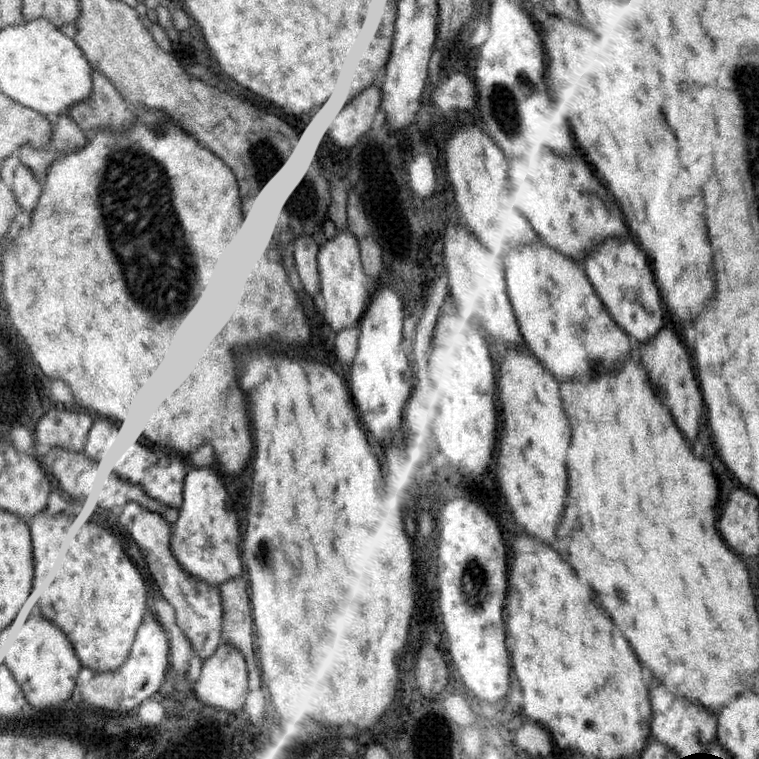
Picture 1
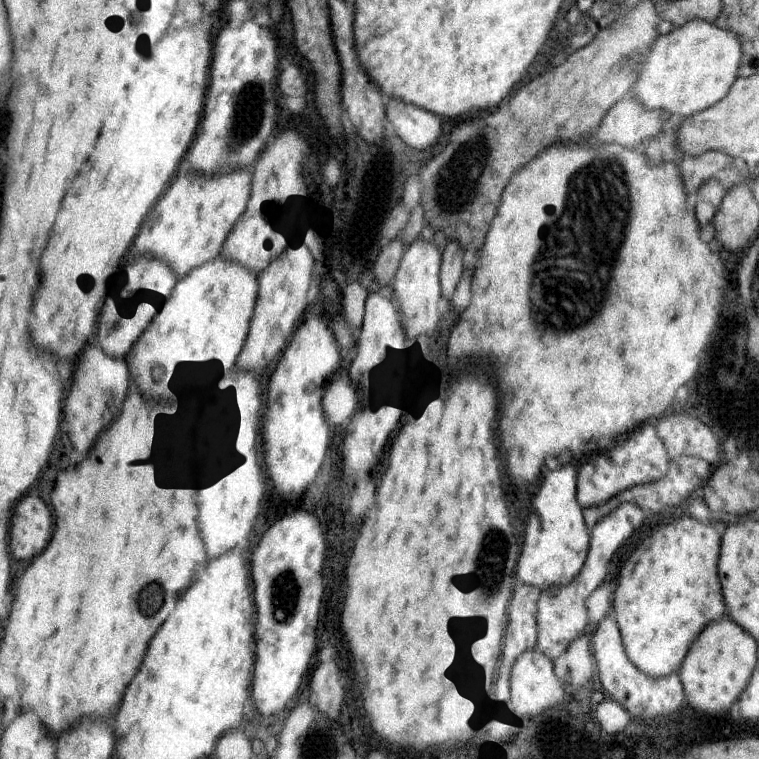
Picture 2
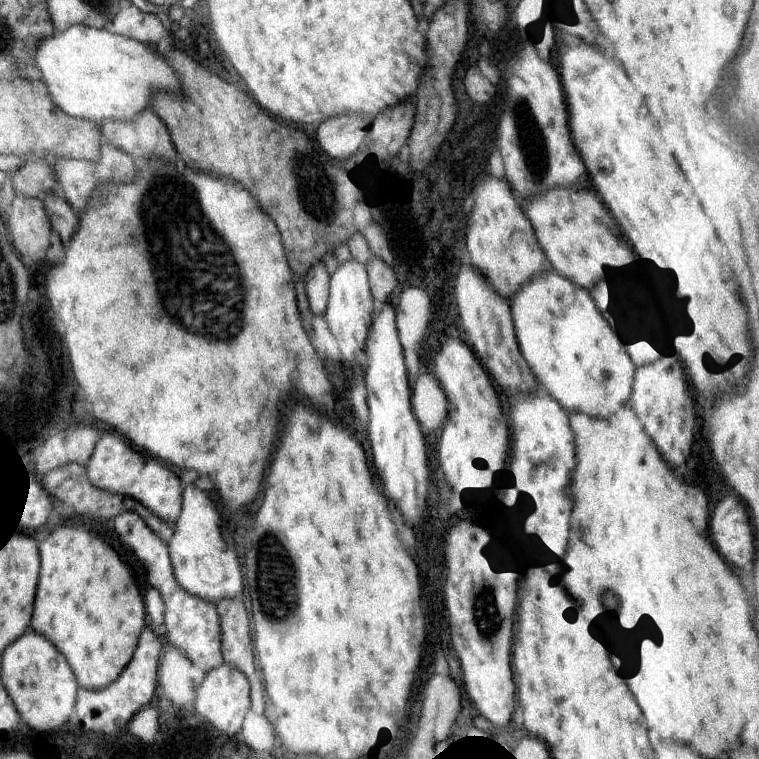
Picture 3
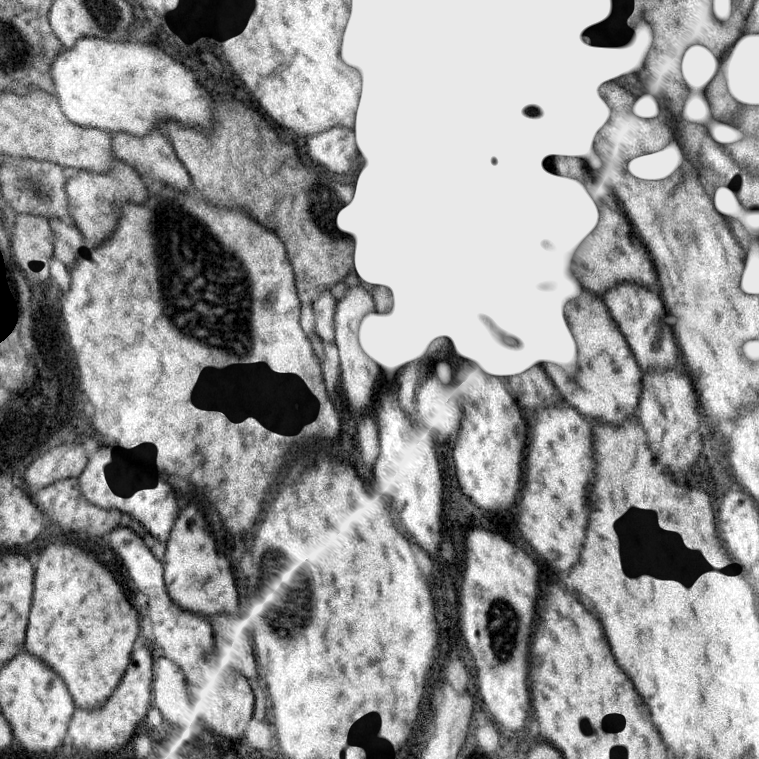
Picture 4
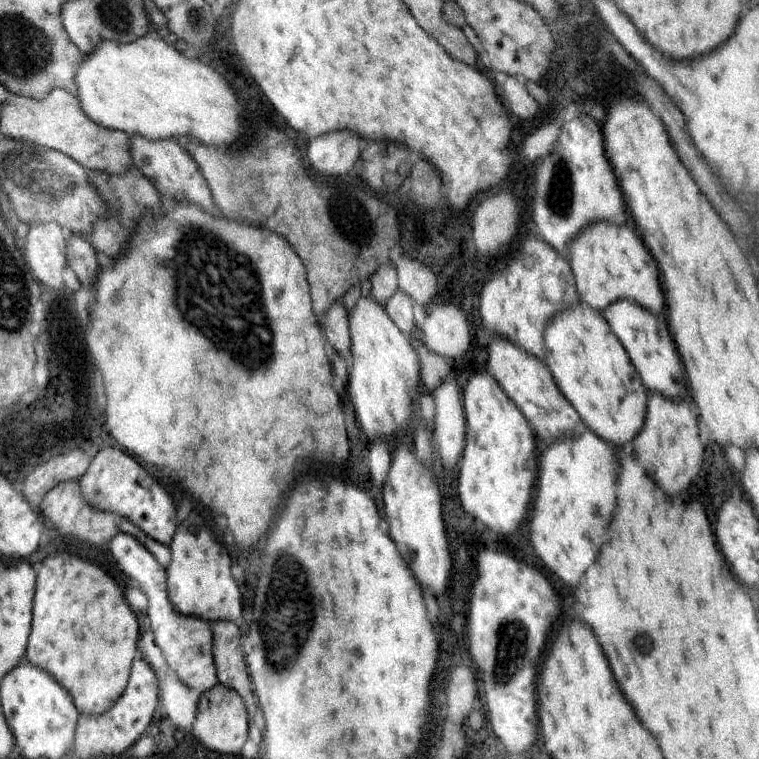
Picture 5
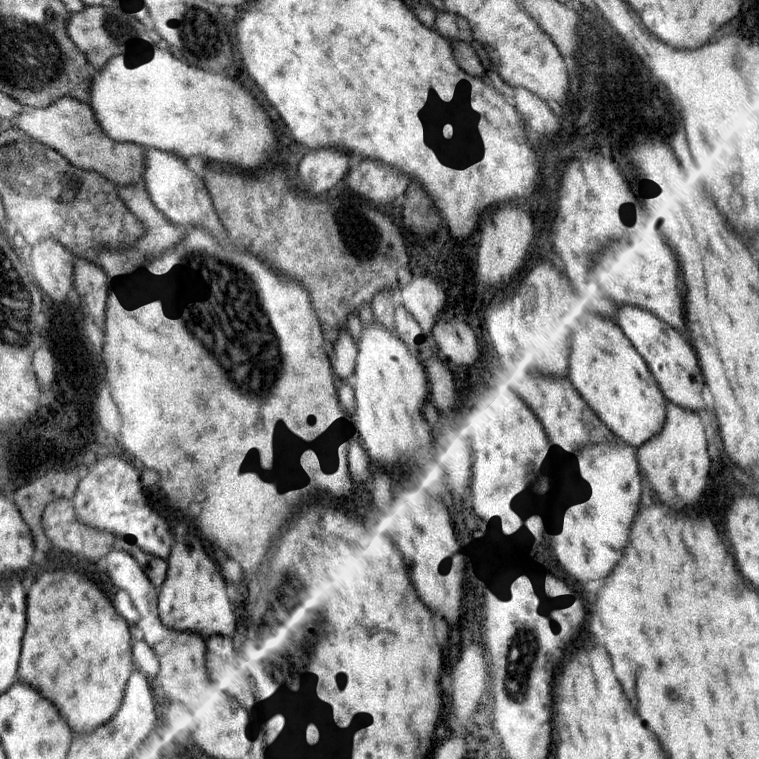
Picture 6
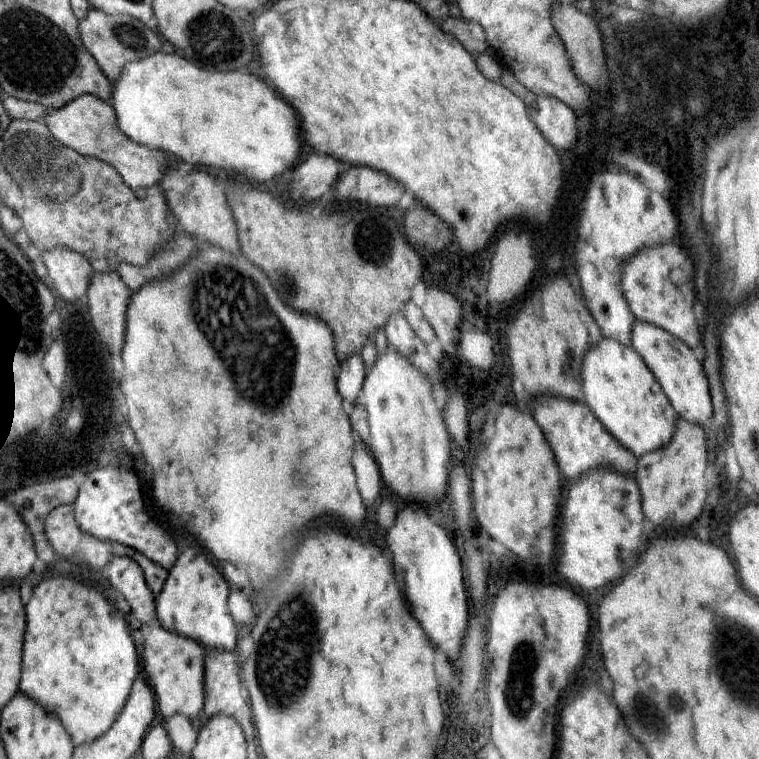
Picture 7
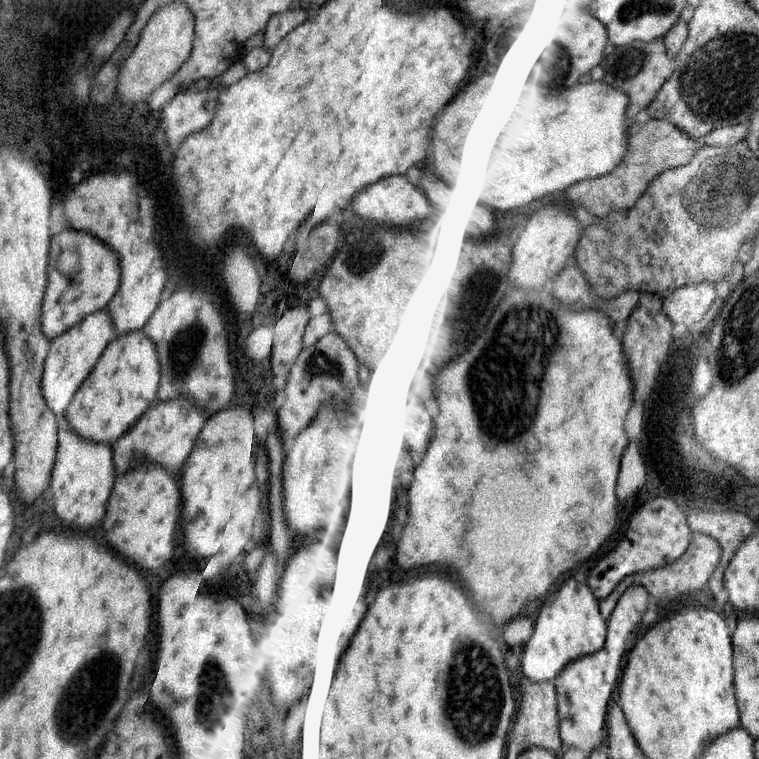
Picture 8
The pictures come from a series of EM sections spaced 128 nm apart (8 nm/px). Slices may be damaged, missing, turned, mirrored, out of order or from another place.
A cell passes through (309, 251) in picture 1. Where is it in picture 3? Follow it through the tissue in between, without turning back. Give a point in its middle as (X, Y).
(318, 281)

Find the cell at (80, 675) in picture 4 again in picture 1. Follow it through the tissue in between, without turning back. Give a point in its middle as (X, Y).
(86, 586)

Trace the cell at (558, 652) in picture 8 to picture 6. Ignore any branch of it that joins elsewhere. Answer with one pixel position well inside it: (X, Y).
(194, 599)

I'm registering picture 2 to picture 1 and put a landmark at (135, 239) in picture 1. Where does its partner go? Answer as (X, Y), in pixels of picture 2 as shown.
(606, 241)

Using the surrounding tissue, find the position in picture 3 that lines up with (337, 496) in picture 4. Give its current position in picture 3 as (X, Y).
(341, 490)

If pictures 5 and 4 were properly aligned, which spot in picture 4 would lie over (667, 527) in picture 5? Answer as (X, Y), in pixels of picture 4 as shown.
(671, 521)

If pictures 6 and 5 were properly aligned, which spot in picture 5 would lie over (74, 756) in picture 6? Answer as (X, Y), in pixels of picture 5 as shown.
(78, 752)

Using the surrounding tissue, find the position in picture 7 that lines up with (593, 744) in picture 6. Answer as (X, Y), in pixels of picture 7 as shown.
(589, 748)

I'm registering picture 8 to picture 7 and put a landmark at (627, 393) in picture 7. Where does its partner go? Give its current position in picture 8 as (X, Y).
(130, 374)

